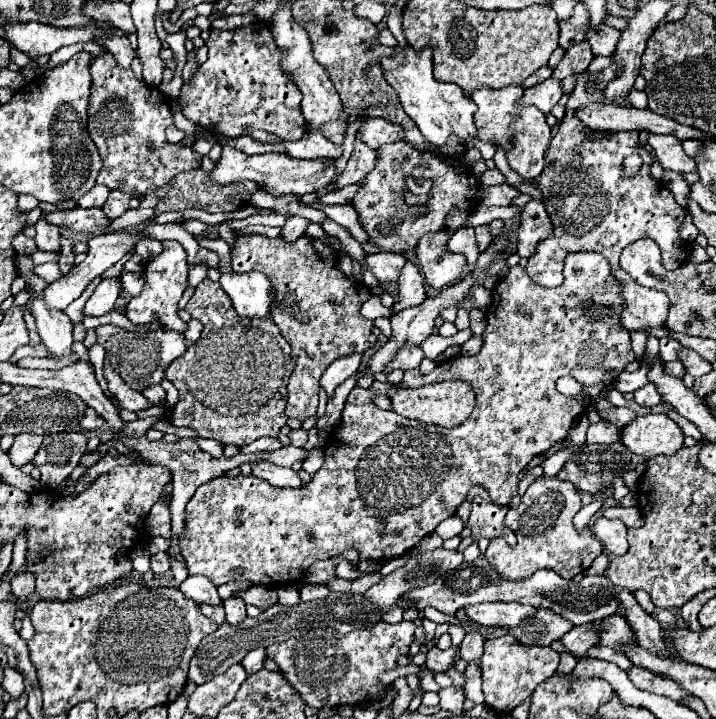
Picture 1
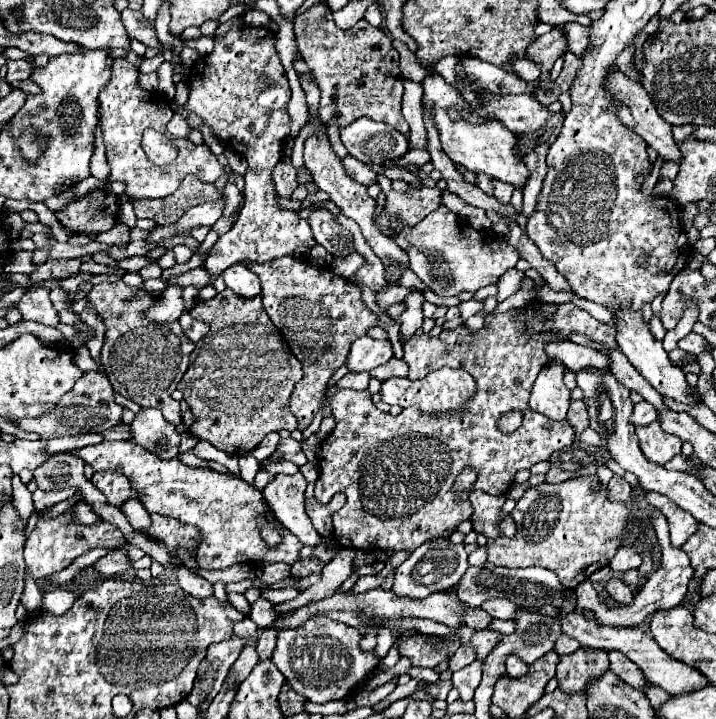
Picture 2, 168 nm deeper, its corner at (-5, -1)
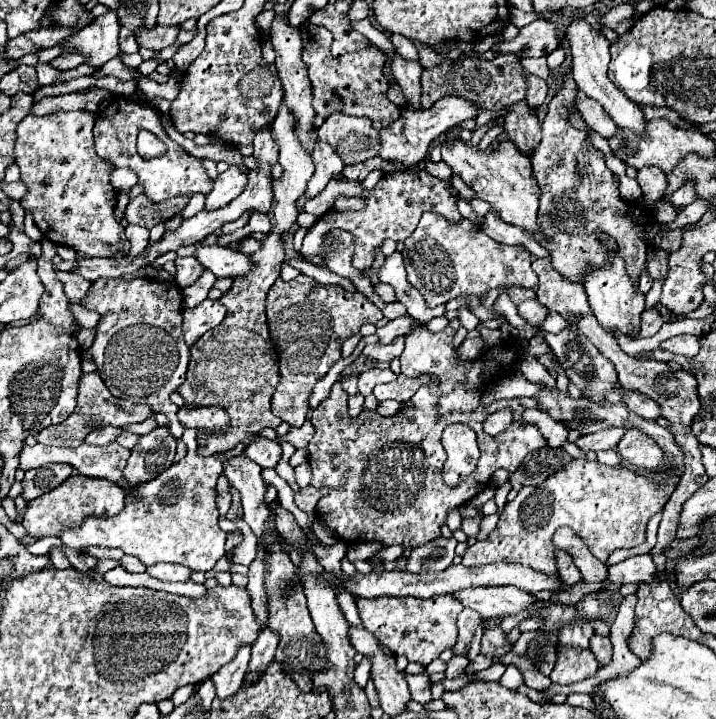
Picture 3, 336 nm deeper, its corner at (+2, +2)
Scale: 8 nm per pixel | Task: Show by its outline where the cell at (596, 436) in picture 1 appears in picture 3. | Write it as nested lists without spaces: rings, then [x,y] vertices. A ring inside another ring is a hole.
[[[538,409],[524,411],[522,419],[526,423],[538,425],[538,429],[542,431],[542,435],[548,439],[550,447],[562,447],[568,441],[568,429],[560,421],[554,421],[550,415],[546,415],[546,413],[538,411]]]

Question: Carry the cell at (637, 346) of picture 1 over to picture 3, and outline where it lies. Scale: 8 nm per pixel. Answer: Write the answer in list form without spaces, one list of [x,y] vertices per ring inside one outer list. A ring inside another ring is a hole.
[[[511,287],[507,291],[507,294],[516,306],[526,299],[536,297],[536,292],[534,289],[525,289],[522,287]]]

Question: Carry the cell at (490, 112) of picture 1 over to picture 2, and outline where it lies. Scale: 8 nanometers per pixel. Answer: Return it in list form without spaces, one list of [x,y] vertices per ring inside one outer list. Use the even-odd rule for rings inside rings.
[[[445,56],[441,60],[437,60],[437,64],[433,64],[433,70],[443,76],[449,84],[455,84],[457,82],[457,76],[455,76],[455,64],[459,62],[461,58],[459,56]]]

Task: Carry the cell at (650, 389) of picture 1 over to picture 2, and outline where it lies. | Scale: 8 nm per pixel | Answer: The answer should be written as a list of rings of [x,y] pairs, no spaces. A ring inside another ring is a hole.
[[[639,402],[639,404],[633,408],[633,416],[629,418],[629,422],[635,424],[635,426],[647,426],[647,424],[651,424],[655,418],[657,418],[655,408],[653,408],[649,402]]]

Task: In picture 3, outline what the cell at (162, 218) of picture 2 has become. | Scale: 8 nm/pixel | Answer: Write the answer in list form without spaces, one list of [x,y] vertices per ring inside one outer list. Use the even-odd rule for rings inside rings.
[[[140,193],[138,197],[134,197],[128,203],[128,207],[126,207],[126,219],[132,225],[142,225],[146,229],[152,229],[154,225],[164,223],[170,217],[178,215],[186,207],[188,201],[190,201],[190,195],[188,197],[186,195],[176,195],[172,199],[154,203],[144,193]]]

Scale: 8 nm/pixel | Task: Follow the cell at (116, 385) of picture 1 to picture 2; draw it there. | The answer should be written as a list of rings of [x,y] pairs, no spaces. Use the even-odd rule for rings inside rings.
[[[143,408],[143,412],[137,414],[135,422],[131,424],[131,432],[133,442],[143,450],[161,456],[161,460],[177,458],[181,434],[163,418],[161,410]]]

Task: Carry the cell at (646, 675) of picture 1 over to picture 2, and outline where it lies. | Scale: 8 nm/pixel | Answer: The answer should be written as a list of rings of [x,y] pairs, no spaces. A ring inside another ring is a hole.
[[[609,650],[609,668],[611,668],[623,682],[627,682],[629,686],[639,688],[641,692],[645,690],[647,680],[645,680],[645,676],[643,676],[643,672],[641,672],[627,656],[623,656],[621,652]]]

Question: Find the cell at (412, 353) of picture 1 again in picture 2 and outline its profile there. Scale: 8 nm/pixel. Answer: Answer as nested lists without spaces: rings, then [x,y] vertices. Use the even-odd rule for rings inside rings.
[[[389,360],[387,364],[383,364],[381,368],[373,368],[373,372],[369,372],[371,378],[377,378],[379,382],[385,382],[389,378],[405,378],[407,376],[407,364],[405,360]]]

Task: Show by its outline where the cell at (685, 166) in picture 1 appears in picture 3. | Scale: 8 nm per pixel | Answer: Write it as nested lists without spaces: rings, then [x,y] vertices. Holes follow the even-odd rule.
[[[584,19],[574,21],[568,31],[566,31],[568,39],[570,39],[570,49],[572,49],[572,73],[574,73],[574,81],[578,83],[578,87],[584,91],[586,97],[598,101],[604,111],[610,115],[610,119],[622,127],[622,129],[630,129],[640,137],[646,137],[646,117],[644,111],[638,103],[630,101],[610,79],[608,79],[608,63],[610,63],[610,43],[608,39],[600,33],[594,31]]]

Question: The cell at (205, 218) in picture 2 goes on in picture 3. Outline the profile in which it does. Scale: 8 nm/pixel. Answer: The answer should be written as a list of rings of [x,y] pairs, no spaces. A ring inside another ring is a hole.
[[[236,165],[228,167],[228,171],[218,175],[212,191],[206,195],[206,207],[204,209],[214,211],[214,209],[228,205],[234,197],[238,197],[242,193],[242,189],[246,187],[246,181],[248,181],[248,175],[242,173],[240,167],[236,167]]]

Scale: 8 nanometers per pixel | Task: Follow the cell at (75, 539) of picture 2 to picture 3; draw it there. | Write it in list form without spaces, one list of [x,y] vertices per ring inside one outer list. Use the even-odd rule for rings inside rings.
[[[72,475],[56,489],[44,493],[42,497],[30,501],[26,515],[22,519],[22,525],[26,527],[28,535],[42,539],[48,535],[60,535],[64,529],[76,529],[84,523],[88,515],[96,517],[112,517],[120,513],[126,505],[126,495],[118,485],[106,479],[90,479],[84,475]]]

